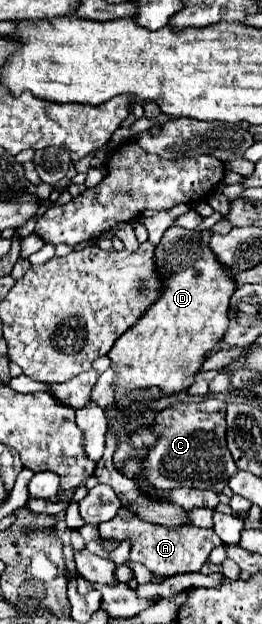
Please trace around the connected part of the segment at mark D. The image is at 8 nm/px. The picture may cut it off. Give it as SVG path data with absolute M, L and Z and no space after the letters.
M171 226L155 246L155 268L161 276L161 292L145 314L109 350L111 368L117 372L115 400L119 408L141 408L143 404L127 398L129 390L159 386L171 396L183 392L203 358L213 350L229 326L229 298L237 290L235 276L225 270L199 230Z

